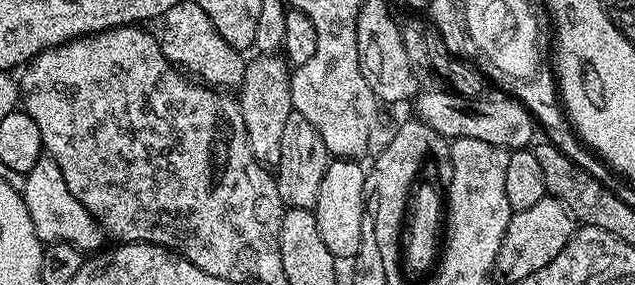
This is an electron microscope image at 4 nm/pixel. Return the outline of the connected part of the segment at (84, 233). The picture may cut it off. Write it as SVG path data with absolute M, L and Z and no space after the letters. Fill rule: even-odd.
M46 154L40 156L33 170L25 174L21 195L25 206L29 210L29 218L33 218L33 230L37 230L39 239L56 244L65 242L78 248L84 254L94 253L104 247L105 233L99 223L73 198L69 186L65 186L65 178L61 175L61 168L52 156ZM103 244L103 245L102 245ZM95 248L95 249L94 249Z

